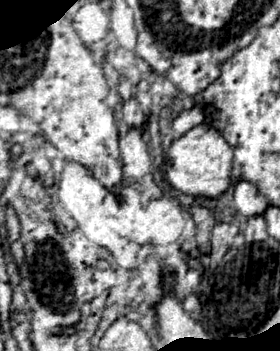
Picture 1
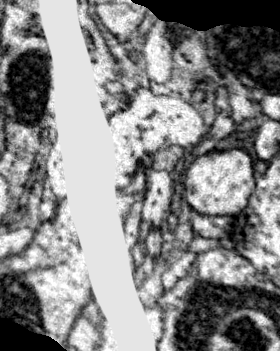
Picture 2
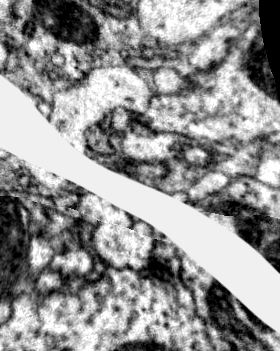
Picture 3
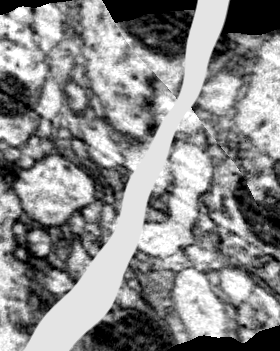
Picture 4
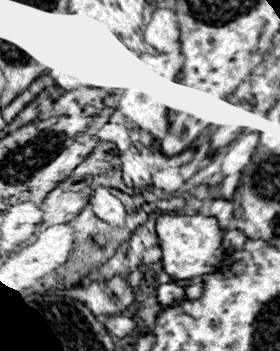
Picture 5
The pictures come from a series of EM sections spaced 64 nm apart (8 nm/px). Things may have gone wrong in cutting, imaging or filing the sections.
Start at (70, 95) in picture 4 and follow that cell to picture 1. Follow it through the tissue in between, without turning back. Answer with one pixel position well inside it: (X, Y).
(133, 116)

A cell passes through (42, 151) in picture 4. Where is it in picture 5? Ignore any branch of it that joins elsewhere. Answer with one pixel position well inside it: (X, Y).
(223, 210)

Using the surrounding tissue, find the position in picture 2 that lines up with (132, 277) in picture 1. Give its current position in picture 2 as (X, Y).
(140, 71)

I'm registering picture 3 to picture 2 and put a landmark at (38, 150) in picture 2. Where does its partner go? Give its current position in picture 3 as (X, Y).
(113, 51)

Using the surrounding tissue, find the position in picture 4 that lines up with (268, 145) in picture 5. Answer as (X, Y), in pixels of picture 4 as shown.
(31, 85)

